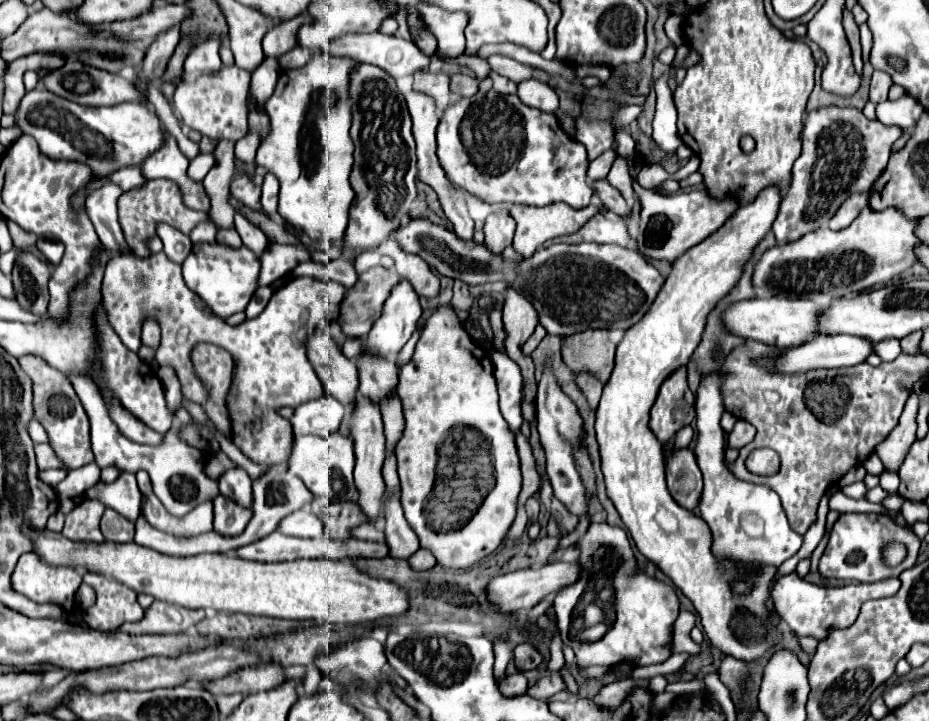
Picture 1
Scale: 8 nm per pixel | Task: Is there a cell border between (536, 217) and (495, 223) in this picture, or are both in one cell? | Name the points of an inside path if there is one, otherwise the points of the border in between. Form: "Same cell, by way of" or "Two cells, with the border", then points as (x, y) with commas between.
Two cells, with the border (509, 207), (510, 214), (512, 215), (512, 218), (516, 221), (517, 224), (515, 236), (513, 239), (513, 245)

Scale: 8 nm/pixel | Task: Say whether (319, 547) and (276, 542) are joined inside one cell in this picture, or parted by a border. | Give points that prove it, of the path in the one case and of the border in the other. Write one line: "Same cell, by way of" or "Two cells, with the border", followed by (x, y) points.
Same cell, by way of (298, 543)

